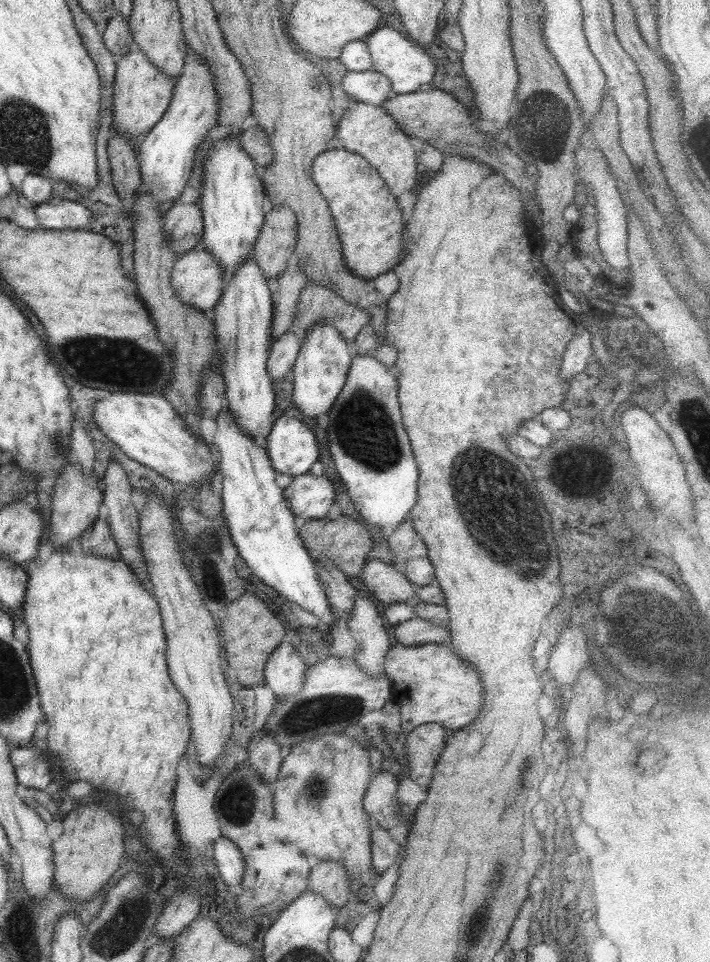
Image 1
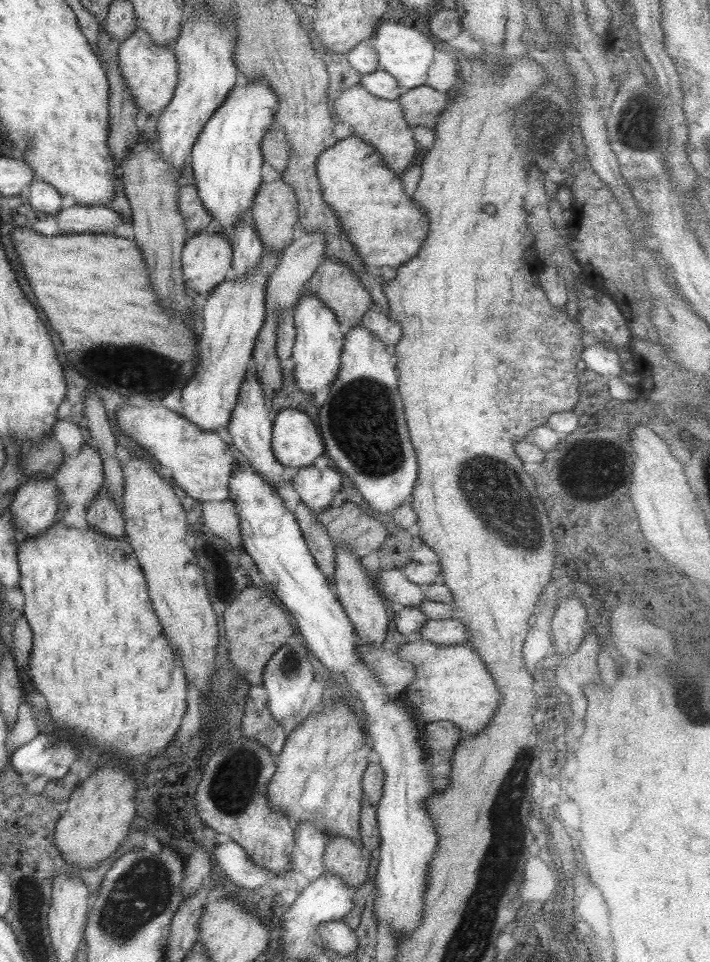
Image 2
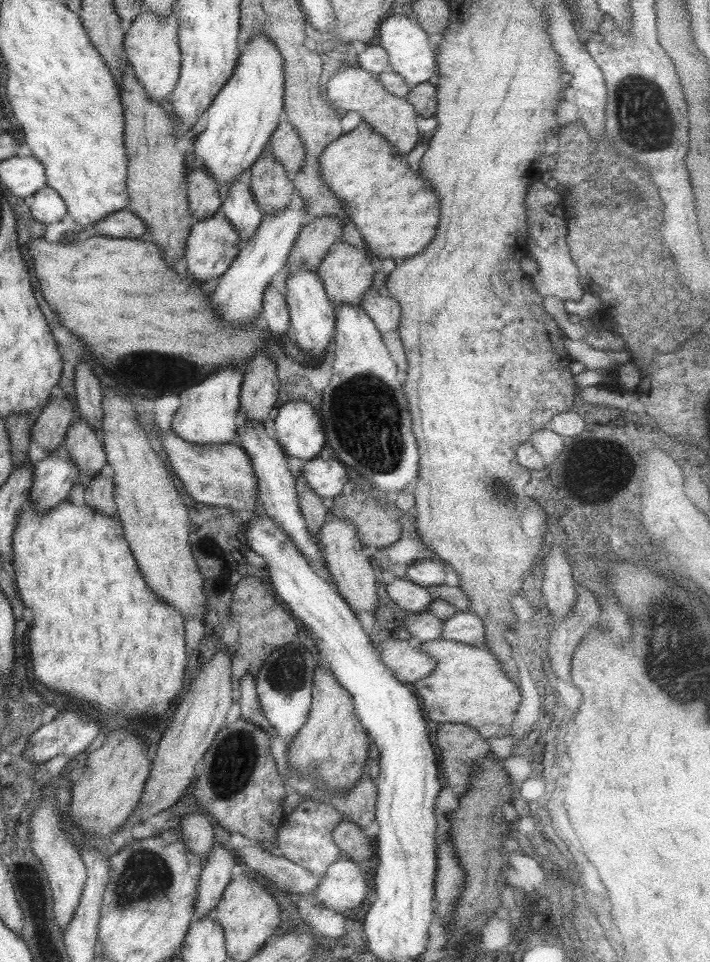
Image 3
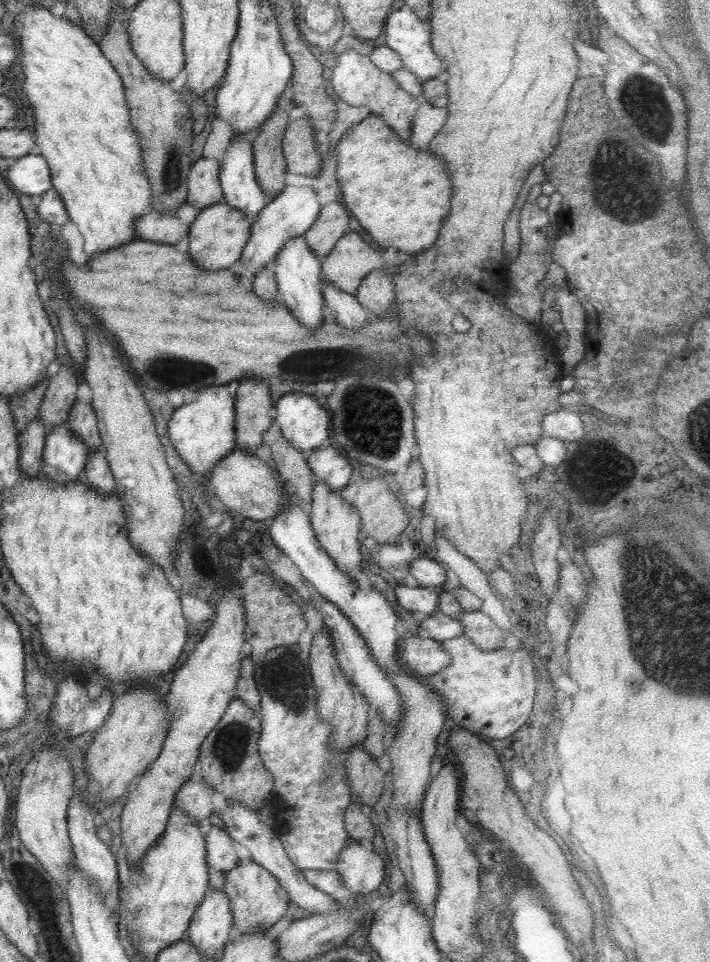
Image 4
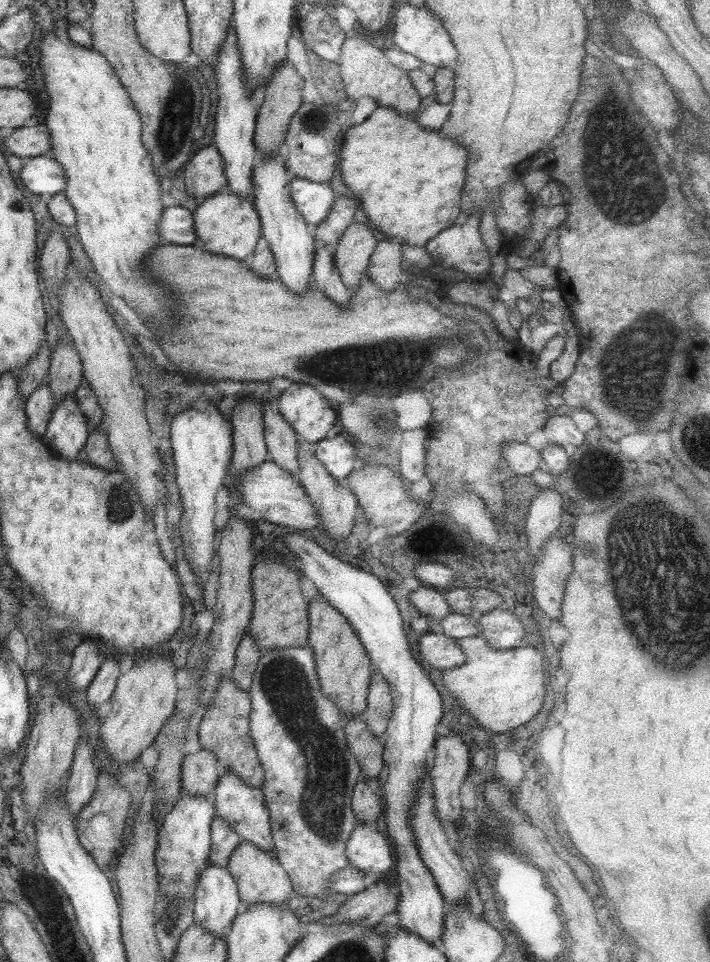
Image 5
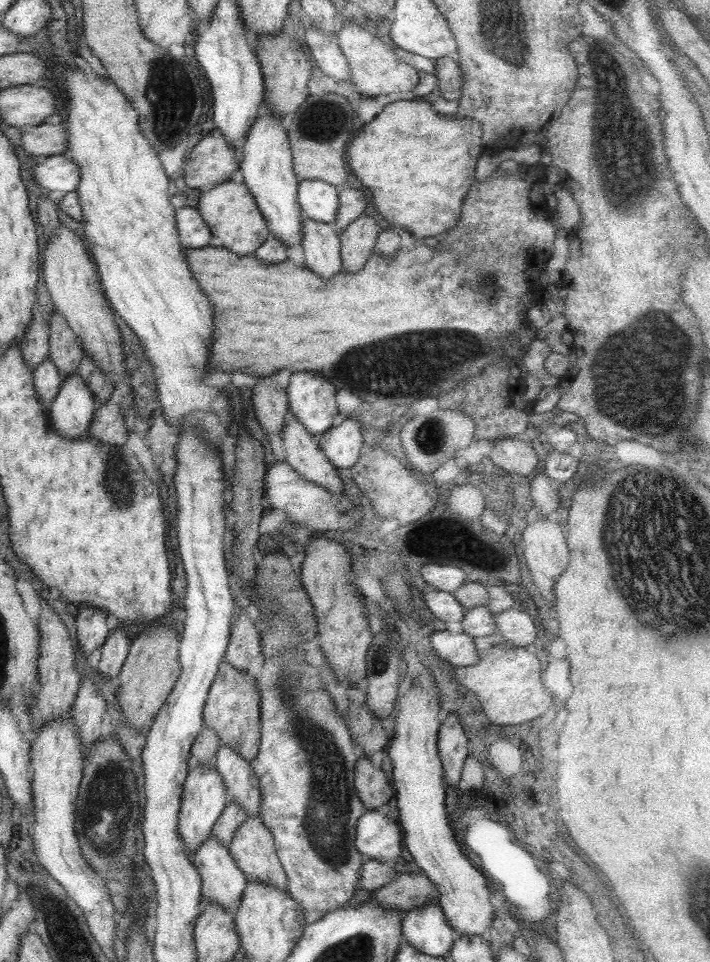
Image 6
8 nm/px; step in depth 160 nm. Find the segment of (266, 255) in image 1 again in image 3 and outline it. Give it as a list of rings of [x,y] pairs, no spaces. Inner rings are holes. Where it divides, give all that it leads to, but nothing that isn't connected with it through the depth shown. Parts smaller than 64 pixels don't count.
[[[267,148],[250,166],[246,183],[262,215],[273,214],[288,206],[294,189],[283,167]]]

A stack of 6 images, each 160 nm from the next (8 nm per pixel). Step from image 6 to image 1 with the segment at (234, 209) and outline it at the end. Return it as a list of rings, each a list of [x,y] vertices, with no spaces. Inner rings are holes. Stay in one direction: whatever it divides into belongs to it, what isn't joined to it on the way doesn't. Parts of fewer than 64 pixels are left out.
[[[205,249],[184,252],[169,271],[171,288],[183,304],[203,313],[214,308],[221,294],[222,272]]]

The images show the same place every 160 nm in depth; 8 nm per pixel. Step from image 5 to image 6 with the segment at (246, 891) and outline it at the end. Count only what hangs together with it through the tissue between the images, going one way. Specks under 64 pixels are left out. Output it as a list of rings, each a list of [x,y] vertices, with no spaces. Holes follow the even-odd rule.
[[[257,816],[255,818],[246,818],[236,828],[233,838],[226,849],[231,860],[245,875],[247,883],[252,880],[253,883],[261,883],[261,885],[267,885],[267,887],[279,890],[285,889],[286,876],[279,859],[276,857],[272,836]]]

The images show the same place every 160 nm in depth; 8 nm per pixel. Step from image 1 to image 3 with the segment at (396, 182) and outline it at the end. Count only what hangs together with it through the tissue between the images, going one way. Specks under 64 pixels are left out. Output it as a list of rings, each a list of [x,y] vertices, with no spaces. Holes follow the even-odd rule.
[[[345,67],[331,76],[324,88],[323,97],[341,112],[356,112],[360,120],[380,134],[401,157],[407,154],[419,140],[415,124],[418,115],[405,97],[389,94],[379,84],[375,75],[358,67]]]

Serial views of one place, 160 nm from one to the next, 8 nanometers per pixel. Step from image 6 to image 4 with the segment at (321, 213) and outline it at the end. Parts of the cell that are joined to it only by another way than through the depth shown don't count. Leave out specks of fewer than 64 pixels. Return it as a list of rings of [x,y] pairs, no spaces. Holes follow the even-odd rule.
[[[284,186],[274,199],[263,205],[257,218],[252,222],[247,242],[238,260],[240,265],[237,270],[233,270],[236,278],[240,279],[247,275],[252,278],[262,268],[270,267],[284,244],[294,236],[302,236],[313,224],[317,214],[319,214],[319,203],[315,198],[313,187]]]

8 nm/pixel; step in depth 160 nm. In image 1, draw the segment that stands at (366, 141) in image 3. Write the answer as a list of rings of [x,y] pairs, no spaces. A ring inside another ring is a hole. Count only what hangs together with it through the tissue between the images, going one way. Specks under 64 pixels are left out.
[[[342,147],[327,148],[312,160],[310,177],[333,217],[343,264],[355,276],[365,280],[391,271],[402,255],[405,222],[399,213],[396,198],[377,171],[358,154],[347,152]]]

